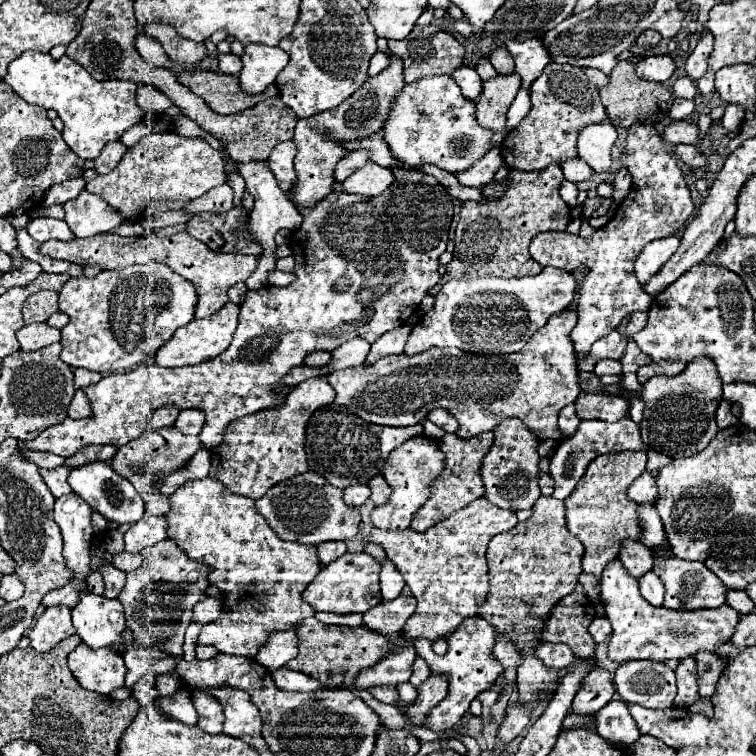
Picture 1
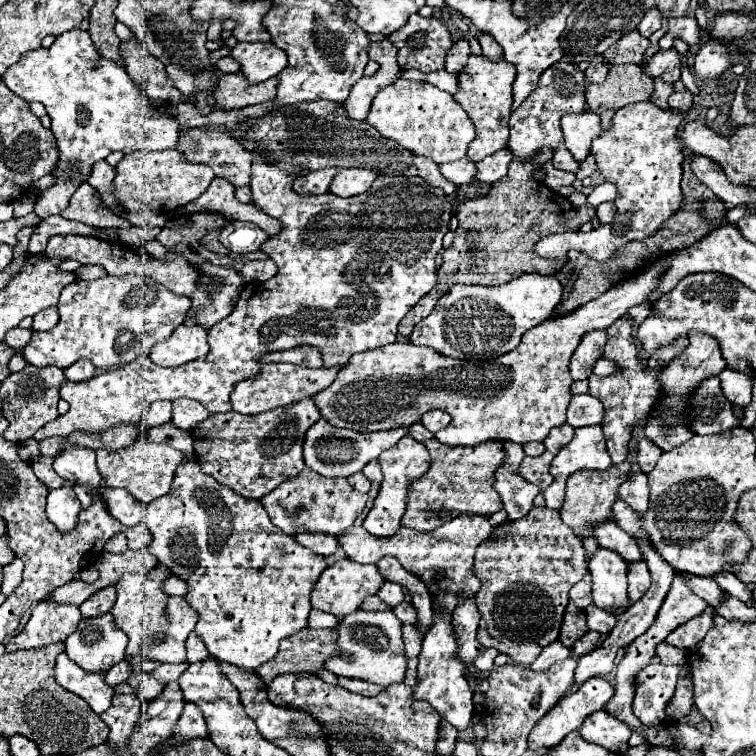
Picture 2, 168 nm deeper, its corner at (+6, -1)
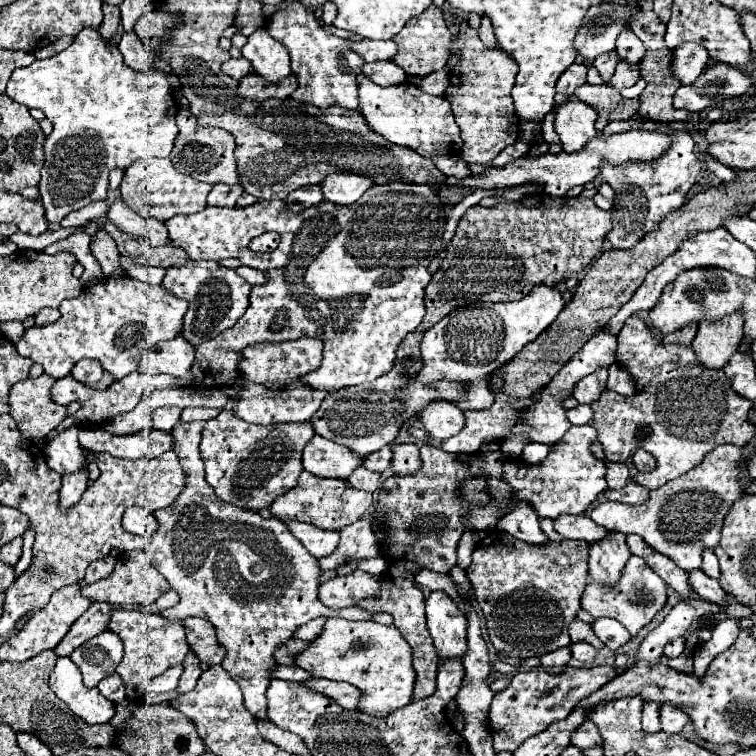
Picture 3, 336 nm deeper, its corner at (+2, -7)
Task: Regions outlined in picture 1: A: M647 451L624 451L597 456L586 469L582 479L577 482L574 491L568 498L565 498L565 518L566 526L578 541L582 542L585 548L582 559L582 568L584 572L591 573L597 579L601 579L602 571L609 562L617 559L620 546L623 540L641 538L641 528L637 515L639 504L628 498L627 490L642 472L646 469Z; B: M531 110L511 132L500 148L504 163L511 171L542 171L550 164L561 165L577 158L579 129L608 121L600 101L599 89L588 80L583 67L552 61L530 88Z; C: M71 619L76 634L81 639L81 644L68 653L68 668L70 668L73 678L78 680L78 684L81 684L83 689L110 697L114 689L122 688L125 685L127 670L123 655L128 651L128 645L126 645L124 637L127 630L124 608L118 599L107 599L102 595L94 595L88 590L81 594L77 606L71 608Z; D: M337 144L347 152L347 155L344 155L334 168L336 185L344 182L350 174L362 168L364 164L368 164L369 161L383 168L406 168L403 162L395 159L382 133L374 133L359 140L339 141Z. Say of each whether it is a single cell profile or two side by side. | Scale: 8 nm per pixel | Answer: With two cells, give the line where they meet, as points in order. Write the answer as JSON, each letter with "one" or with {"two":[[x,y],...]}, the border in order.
{"A":"one","B":"one","C":{"two":[[81,643],[92,648],[109,647],[122,655]]},"D":{"two":[[347,153],[363,150],[369,160]]}}

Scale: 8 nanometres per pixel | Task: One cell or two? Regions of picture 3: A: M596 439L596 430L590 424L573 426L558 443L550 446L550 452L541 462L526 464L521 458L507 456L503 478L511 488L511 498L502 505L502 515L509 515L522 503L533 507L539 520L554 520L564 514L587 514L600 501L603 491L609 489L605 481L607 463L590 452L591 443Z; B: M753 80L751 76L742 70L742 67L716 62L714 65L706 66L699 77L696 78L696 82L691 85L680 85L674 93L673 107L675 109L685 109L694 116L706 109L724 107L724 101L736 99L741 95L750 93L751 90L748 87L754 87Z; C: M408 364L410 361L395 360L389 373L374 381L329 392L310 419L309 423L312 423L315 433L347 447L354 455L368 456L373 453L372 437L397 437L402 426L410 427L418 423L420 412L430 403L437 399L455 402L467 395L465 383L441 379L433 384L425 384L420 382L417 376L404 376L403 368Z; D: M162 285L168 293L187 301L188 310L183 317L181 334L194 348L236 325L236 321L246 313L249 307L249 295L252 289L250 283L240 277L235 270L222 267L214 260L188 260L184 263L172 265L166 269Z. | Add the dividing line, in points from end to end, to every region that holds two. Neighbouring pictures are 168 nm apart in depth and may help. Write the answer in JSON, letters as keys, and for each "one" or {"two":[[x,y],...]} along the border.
{"A":"one","B":"one","C":"one","D":"one"}

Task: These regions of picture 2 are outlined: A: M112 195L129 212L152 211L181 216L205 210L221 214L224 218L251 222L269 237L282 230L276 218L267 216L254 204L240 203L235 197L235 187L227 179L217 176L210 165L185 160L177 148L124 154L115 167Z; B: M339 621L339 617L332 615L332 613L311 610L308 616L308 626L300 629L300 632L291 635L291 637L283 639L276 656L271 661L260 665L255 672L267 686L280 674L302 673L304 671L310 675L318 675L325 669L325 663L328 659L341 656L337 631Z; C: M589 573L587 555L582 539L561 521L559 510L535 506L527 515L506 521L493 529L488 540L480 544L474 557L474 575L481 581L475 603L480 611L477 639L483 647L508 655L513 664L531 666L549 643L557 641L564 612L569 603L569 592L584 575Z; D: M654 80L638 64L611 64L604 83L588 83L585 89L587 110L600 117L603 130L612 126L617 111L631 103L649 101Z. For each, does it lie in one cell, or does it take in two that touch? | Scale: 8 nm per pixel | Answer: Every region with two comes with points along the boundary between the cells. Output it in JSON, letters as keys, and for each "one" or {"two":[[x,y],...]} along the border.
{"A":{"two":[[217,176],[193,201],[179,207],[174,214]]},"B":{"two":[[308,626],[322,627],[336,629]]},"C":"one","D":"one"}

